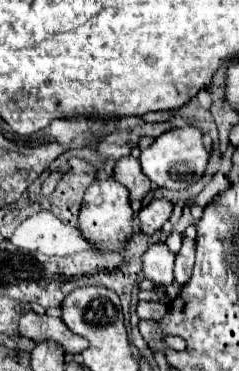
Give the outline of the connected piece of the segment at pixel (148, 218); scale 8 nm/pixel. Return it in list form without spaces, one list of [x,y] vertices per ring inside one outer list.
[[[152,200],[148,206],[144,206],[138,212],[140,218],[140,230],[146,236],[152,236],[162,228],[162,224],[170,218],[172,214],[172,204],[166,200]]]

